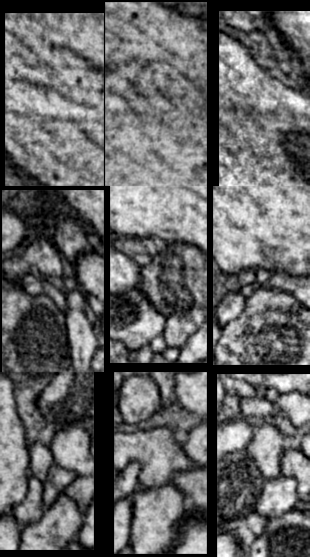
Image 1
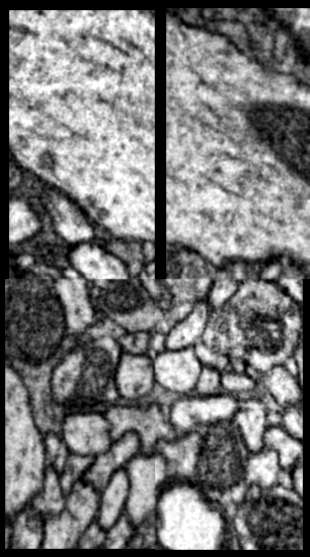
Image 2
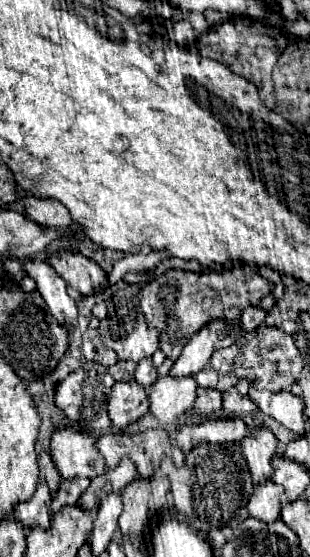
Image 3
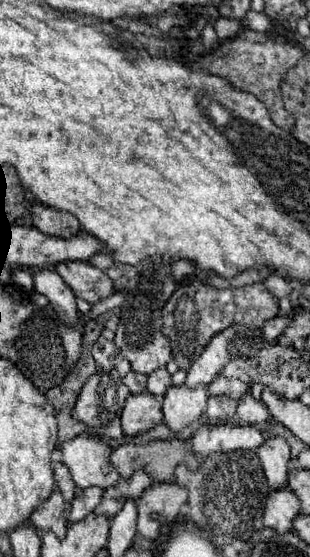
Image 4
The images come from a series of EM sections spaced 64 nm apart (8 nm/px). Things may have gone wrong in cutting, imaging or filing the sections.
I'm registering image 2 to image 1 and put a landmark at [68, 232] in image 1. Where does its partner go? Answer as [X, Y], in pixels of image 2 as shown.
[73, 226]

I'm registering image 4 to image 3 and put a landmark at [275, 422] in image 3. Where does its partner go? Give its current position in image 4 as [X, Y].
[289, 437]

